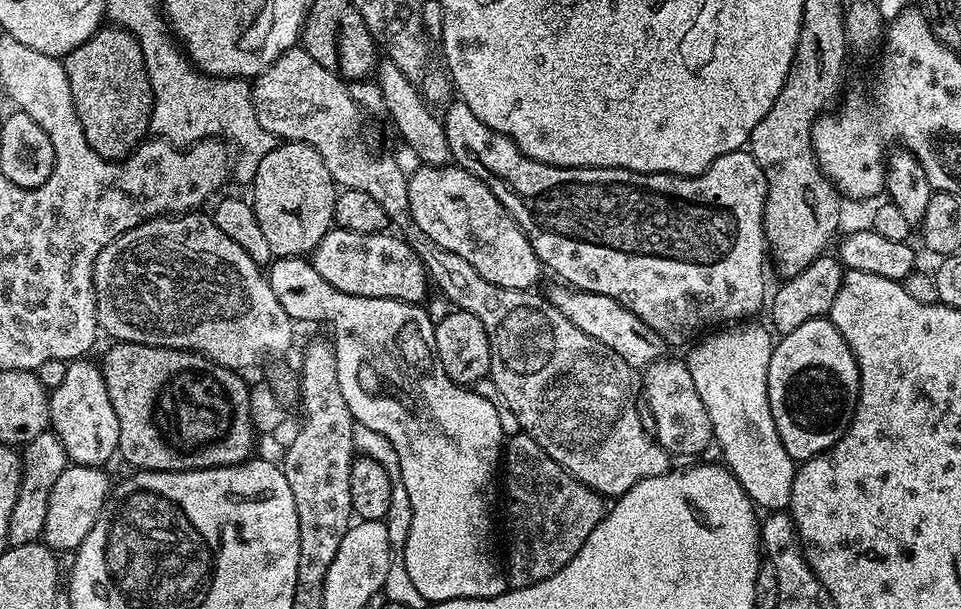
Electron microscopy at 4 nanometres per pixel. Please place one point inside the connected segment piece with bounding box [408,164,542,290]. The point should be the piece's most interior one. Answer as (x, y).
(449, 204)

